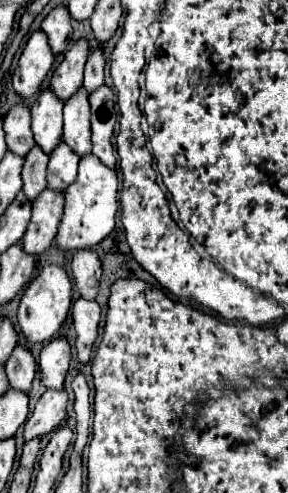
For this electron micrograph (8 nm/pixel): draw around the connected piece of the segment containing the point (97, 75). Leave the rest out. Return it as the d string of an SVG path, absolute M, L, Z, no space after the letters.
M97 47L97 49L93 49L89 53L89 59L87 59L87 65L85 65L85 81L83 81L83 85L85 85L85 89L89 93L103 85L103 69L105 69L105 57L103 57L101 47Z

